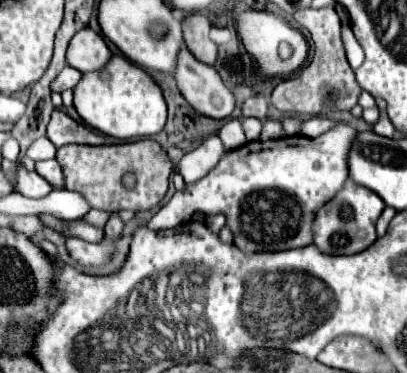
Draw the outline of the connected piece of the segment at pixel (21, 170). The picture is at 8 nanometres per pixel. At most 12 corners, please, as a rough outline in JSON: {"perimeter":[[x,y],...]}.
{"perimeter":[[18,166],[18,192],[44,198],[52,186],[38,172]]}

